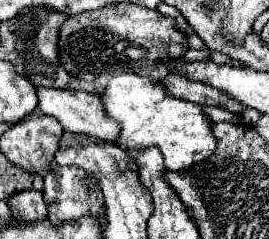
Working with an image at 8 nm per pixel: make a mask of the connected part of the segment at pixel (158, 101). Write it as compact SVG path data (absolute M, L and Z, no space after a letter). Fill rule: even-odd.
M118 74L110 80L102 94L106 114L122 124L118 144L126 150L144 150L158 146L164 154L166 170L186 170L206 160L216 150L212 122L200 104L174 98L164 90L162 82L138 74Z

